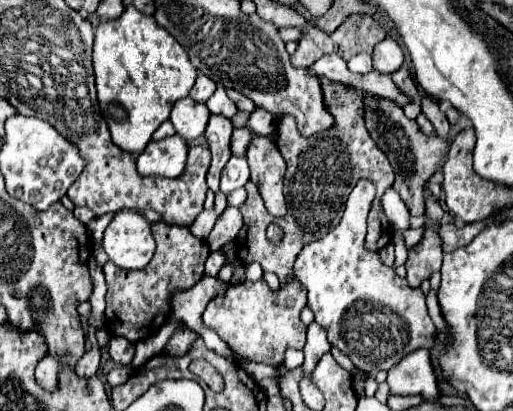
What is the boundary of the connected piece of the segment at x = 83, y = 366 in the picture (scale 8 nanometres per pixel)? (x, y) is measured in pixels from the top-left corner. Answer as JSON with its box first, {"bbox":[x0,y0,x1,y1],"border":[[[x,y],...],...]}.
{"bbox":[75,344,99,378],"border":[[[95,344],[91,350],[87,350],[81,360],[75,364],[75,374],[81,378],[91,378],[99,370],[99,346]]]}

